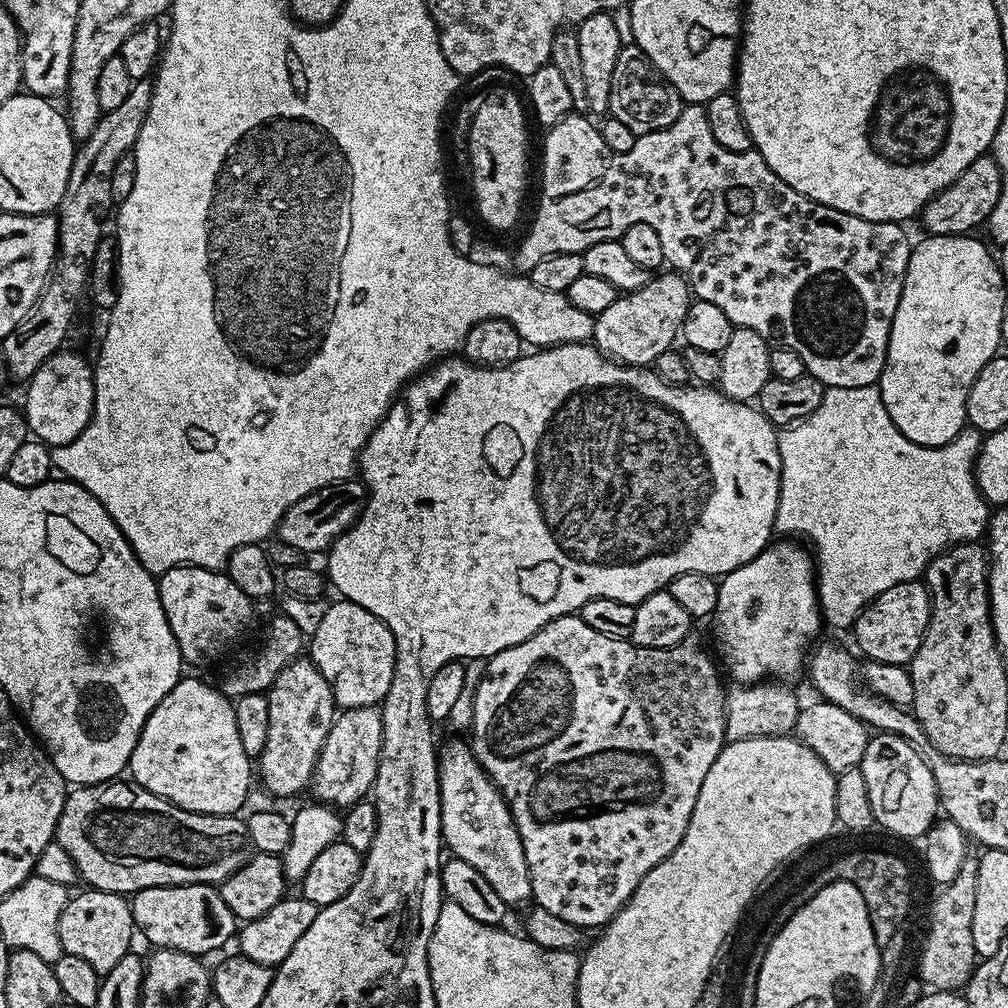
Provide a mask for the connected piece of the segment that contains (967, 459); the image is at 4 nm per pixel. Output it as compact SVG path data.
M877 385L860 387L832 387L825 389L822 405L807 416L799 424L783 429L779 434L780 456L780 501L776 511L777 533L788 538L809 536L816 543L814 556L818 561L818 579L816 593L825 625L832 628L851 629L855 625L856 617L878 594L886 594L890 586L898 586L898 582L919 580L928 569L928 563L947 548L956 544L970 544L979 541L987 533L990 519L990 505L985 500L979 487L976 485L976 457L981 450L982 436L975 428L965 426L953 440L941 448L927 448L918 446L906 438L893 419L890 418L888 405L882 402L880 389Z

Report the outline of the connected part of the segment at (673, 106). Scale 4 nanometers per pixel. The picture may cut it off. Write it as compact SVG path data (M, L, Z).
M625 43L618 54L618 62L614 62L614 78L610 78L610 115L630 126L637 136L645 136L647 132L657 132L673 124L680 117L681 107L678 90L664 79L654 62L646 58L636 43Z

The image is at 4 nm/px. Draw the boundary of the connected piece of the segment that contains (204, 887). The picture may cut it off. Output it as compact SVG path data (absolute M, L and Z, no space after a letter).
M179 884L178 886L150 886L146 890L138 890L137 892L131 893L130 903L132 905L132 923L140 932L145 936L146 939L152 943L153 949L157 948L173 948L175 952L185 952L191 956L199 956L201 958L207 957L207 952L216 952L228 939L235 937L238 932L238 921L234 913L230 910L230 906L226 906L226 902L222 902L222 894L220 893L219 887L211 884Z

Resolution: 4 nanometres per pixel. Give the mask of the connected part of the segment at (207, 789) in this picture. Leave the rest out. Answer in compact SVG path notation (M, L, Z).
M181 678L174 690L170 690L170 694L166 694L166 698L154 706L150 718L146 718L142 726L132 751L131 779L139 787L150 790L150 794L160 796L182 810L211 816L239 813L239 808L248 800L248 787L252 780L254 784L254 764L246 750L242 750L242 742L238 739L238 722L234 722L235 709L235 703L219 687L211 688L204 680Z

